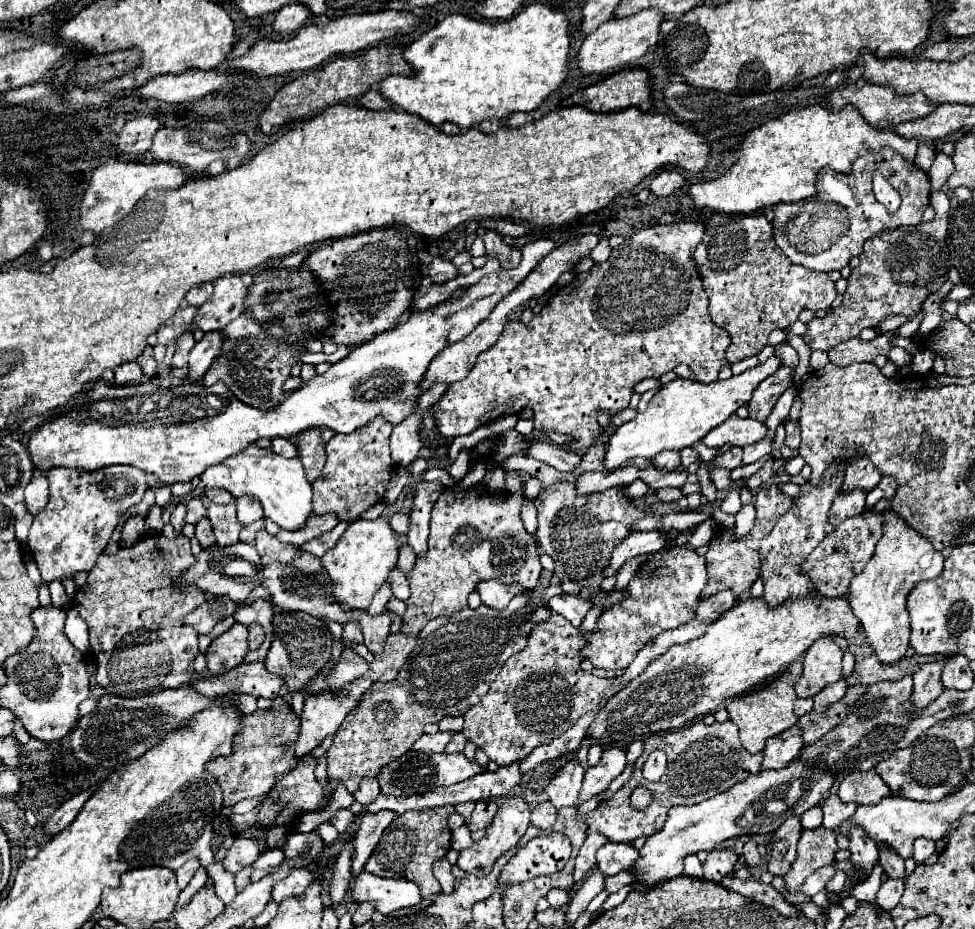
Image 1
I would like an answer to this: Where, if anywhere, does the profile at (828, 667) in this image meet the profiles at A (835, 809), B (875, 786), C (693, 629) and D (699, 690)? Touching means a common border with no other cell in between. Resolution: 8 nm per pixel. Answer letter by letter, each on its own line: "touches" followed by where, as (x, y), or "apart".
A: apart
B: apart
C: apart
D: touches (813, 642)

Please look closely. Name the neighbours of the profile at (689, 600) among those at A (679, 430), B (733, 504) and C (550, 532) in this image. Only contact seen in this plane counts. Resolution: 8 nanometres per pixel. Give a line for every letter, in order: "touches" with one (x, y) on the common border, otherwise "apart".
A: apart
B: apart
C: touches (618, 602)

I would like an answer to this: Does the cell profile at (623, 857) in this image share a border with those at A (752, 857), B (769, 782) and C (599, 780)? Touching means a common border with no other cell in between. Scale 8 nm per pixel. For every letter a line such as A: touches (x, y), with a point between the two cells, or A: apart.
A: apart
B: touches (637, 859)
C: apart

